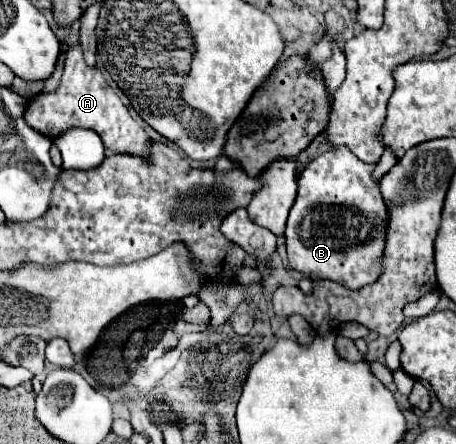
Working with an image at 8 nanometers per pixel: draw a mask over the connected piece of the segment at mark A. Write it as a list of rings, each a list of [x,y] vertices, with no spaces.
[[[71,46],[67,50],[67,62],[63,80],[57,92],[51,94],[39,94],[35,96],[27,106],[27,124],[33,126],[41,134],[59,136],[59,132],[65,132],[69,128],[91,128],[95,130],[105,148],[119,152],[119,154],[137,154],[147,156],[149,154],[149,136],[145,130],[131,118],[125,104],[119,100],[119,96],[107,86],[103,74],[97,68],[89,68],[83,60],[81,46]]]

